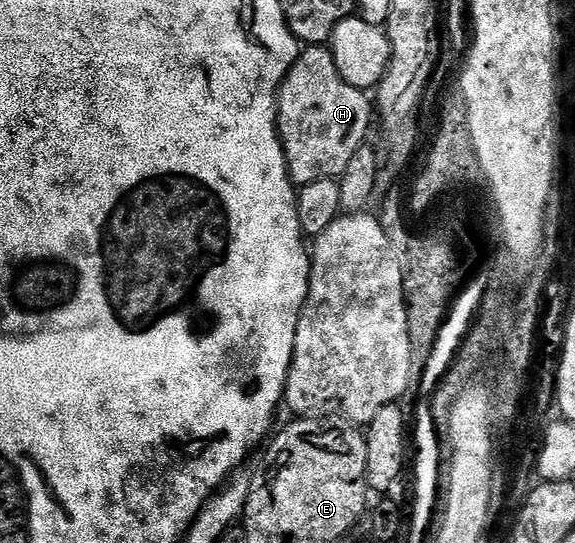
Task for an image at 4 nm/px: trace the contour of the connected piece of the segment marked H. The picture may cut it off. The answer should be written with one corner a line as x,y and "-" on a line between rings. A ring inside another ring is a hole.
309,45
298,54
295,65
287,73
277,96
277,132
285,150
289,178
294,184
304,185
320,179
340,180
341,174
351,165
351,159
361,147
366,146
369,122
375,119
375,107
364,90
347,81
339,73
332,50
325,45

